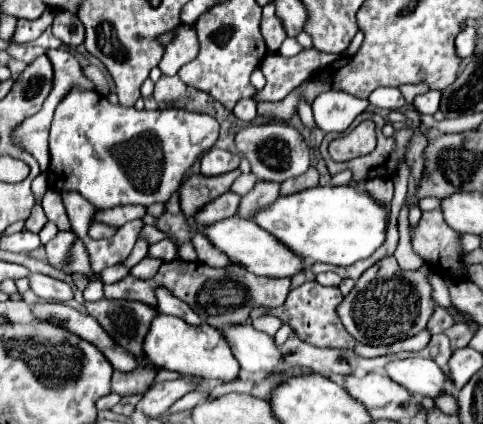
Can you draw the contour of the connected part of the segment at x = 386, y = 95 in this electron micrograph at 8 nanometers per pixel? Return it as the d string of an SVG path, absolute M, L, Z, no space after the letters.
M388 86L386 88L376 88L370 94L368 102L374 108L386 108L386 110L398 110L398 108L402 108L406 104L400 90L398 88L388 88Z

